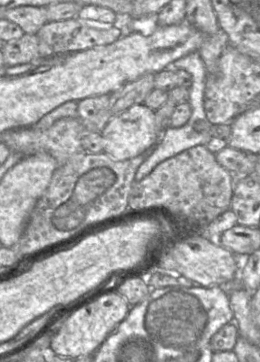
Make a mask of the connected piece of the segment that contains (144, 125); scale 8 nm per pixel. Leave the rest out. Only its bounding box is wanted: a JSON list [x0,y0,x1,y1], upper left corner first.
[101,104,160,161]

